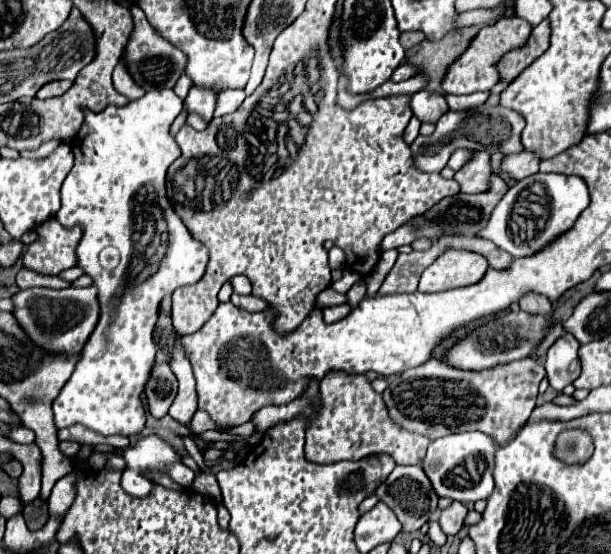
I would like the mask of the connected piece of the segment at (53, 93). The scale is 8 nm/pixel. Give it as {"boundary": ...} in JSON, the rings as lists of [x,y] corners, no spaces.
{"boundary":[[[51,81],[51,83],[47,83],[47,85],[37,93],[37,97],[39,97],[39,99],[59,97],[59,95],[63,95],[69,87],[71,87],[71,83],[69,83],[69,81]]]}

